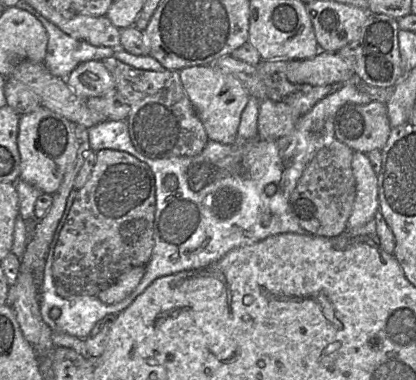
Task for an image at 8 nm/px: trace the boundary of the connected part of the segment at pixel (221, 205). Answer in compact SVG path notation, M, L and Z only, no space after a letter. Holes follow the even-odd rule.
M356 77L317 102L309 112L299 118L293 130L284 137L275 141L239 141L231 145L209 140L202 152L193 157L150 159L143 156L131 142L126 120L104 121L89 128L90 150L98 152L110 149L126 152L147 164L154 174L156 212L152 256L145 266L145 274L138 286L121 302L107 305L96 296L59 296L52 276L53 254L59 233L78 191L73 189L67 198L45 260L39 288L39 310L43 321L53 332L63 332L85 339L98 321L108 314L117 315L126 309L157 278L207 267L233 249L255 244L276 234L308 234L293 217L289 198L309 162L319 150L335 140L334 119L338 110L349 103L364 105L372 101L357 88L355 80ZM289 159L292 159L291 166L284 168L282 161ZM204 165L212 166L218 175L213 179L206 179L203 187L194 191L190 184L191 172L201 169ZM269 184L277 186L277 191L272 196L265 194L265 187ZM270 220L270 224L264 227L264 222L269 223ZM52 308L61 311L56 320L50 318Z

